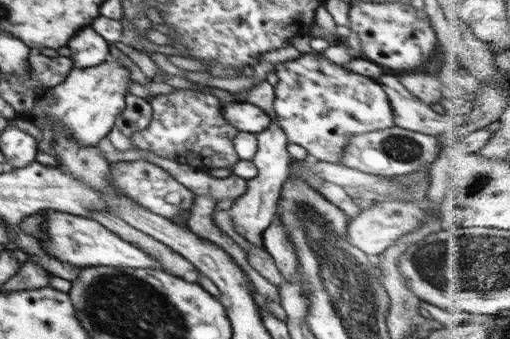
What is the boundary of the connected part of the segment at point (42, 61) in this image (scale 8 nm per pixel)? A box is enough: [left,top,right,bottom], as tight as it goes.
[29,54,73,88]

